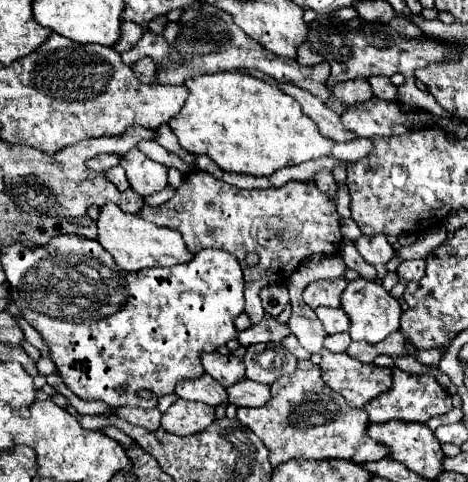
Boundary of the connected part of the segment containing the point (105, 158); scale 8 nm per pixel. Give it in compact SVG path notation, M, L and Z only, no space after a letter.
M101 154L101 156L95 156L95 158L87 160L87 166L95 172L105 172L105 170L109 170L117 164L119 164L119 156L115 156L115 154Z

